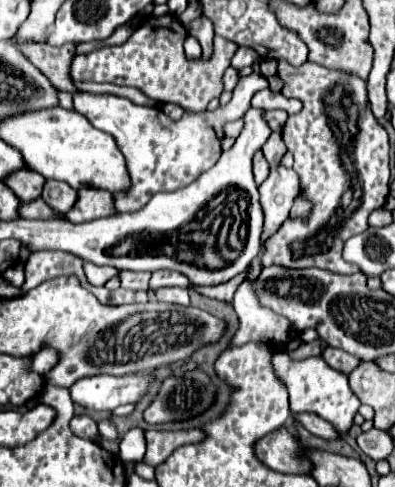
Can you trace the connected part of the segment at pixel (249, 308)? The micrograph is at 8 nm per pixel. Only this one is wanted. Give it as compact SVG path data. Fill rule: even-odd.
M262 251L252 261L252 269L250 269L248 279L238 287L238 291L234 295L232 305L234 305L234 311L236 311L238 319L240 319L240 327L232 335L232 339L230 339L226 349L240 347L240 345L244 345L248 341L286 343L288 339L294 337L294 331L290 329L288 321L278 317L274 311L258 305L256 293L250 287L252 277L256 277L260 273L260 257L262 257Z

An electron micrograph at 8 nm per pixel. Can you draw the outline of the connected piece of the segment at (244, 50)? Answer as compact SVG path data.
M238 47L234 59L232 59L232 67L236 69L242 69L242 67L248 67L248 65L254 65L256 61L260 61L260 55L250 49L250 47Z

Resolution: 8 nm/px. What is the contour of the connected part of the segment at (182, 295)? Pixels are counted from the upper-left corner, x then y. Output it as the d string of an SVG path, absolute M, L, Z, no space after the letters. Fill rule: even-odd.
M170 287L170 289L158 289L158 291L156 291L156 299L158 299L158 301L162 301L162 303L190 305L188 289L178 289L178 287Z

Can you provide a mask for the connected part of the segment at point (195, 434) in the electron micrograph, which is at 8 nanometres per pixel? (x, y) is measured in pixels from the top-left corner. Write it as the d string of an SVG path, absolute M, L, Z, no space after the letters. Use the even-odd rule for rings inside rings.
M150 429L146 431L146 455L144 463L156 467L160 465L174 449L188 445L188 443L198 443L202 441L200 429L182 429L182 431L162 431L162 429Z

